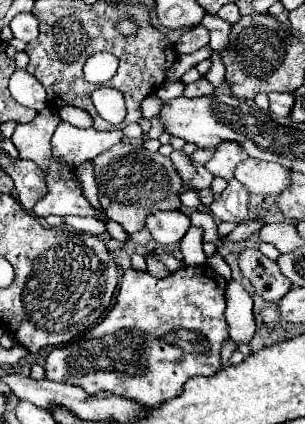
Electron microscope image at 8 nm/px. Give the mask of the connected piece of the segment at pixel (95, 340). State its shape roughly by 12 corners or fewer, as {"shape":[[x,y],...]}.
{"shape":[[129,269],[47,379],[159,407],[221,369],[227,281]]}

